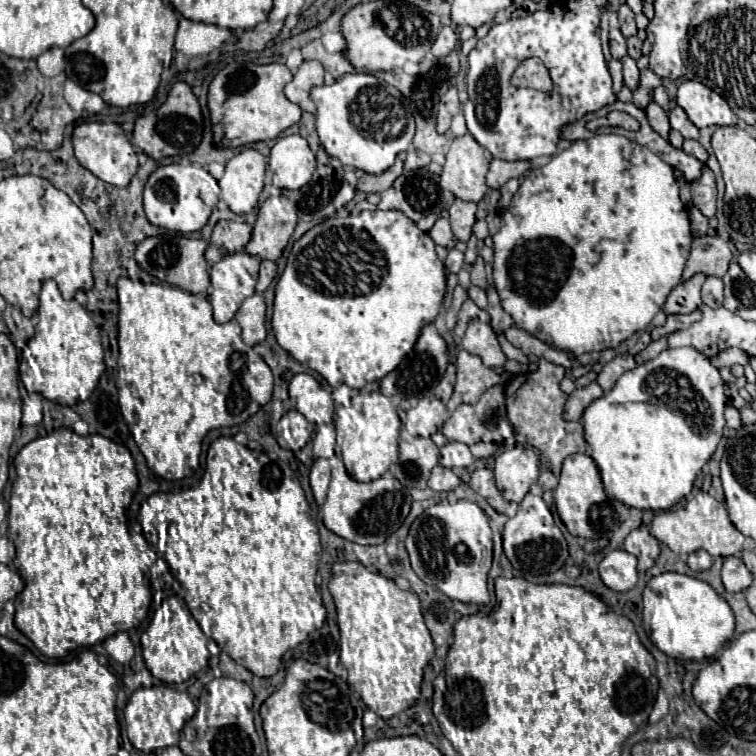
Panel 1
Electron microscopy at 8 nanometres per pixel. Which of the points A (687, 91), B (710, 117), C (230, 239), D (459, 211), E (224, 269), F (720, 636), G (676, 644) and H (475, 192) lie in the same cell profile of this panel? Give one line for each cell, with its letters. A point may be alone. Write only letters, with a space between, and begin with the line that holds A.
A B
C
D
E
F G
H

